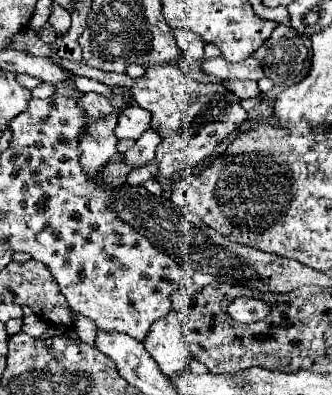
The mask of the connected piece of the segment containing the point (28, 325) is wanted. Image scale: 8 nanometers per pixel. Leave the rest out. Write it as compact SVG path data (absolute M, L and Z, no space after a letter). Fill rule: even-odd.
M32 314L23 318L21 331L38 338L45 333L47 328L48 324L46 322L38 318L35 314Z

